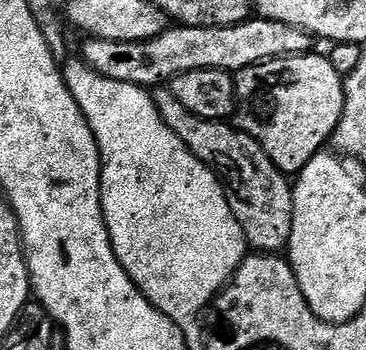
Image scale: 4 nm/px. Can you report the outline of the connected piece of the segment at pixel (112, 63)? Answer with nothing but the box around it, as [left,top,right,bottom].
[79,16,314,88]

